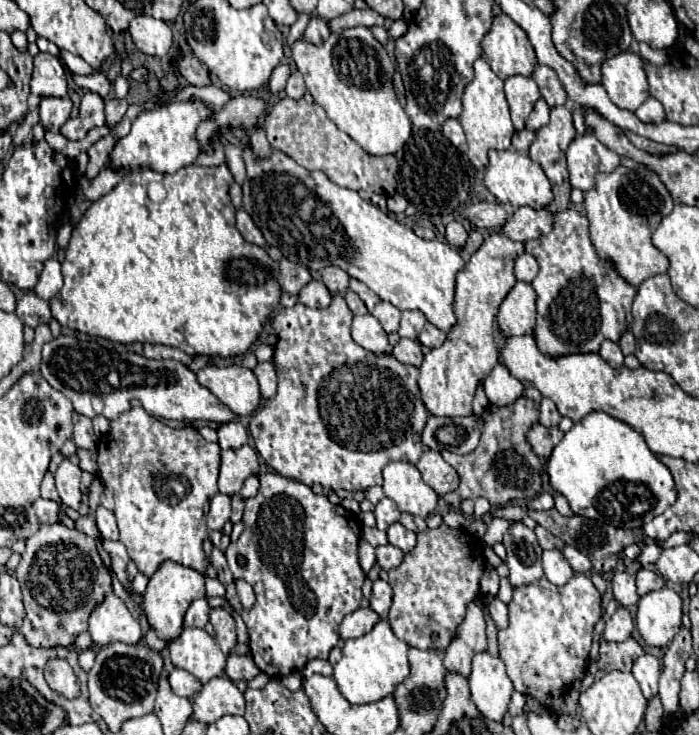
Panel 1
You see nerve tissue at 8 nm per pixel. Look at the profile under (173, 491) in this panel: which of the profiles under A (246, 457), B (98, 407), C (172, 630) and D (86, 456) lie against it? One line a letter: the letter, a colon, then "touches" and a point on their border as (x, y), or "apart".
A: touches (219, 471)
B: touches (132, 406)
C: touches (178, 563)
D: touches (96, 462)

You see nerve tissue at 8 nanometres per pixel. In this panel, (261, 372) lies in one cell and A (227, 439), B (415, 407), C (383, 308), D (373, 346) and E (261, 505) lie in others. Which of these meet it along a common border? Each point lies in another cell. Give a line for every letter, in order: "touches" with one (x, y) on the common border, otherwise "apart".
A: apart
B: touches (277, 380)
C: apart
D: apart
E: apart

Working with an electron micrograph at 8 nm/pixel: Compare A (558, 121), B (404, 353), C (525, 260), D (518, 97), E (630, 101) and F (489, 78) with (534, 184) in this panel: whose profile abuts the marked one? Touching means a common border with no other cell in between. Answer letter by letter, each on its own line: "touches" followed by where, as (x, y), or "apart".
A: touches (541, 168)
B: apart
C: apart
D: apart
E: apart
F: touches (495, 149)

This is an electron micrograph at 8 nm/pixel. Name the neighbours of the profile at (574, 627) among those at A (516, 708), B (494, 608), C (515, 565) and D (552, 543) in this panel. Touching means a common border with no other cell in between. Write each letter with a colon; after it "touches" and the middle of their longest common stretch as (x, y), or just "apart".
A: touches (520, 692)
B: touches (508, 619)
C: touches (529, 583)
D: apart

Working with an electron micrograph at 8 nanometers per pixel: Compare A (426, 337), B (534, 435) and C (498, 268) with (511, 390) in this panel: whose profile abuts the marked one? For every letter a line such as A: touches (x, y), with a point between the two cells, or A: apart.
A: apart
B: apart
C: touches (490, 372)

